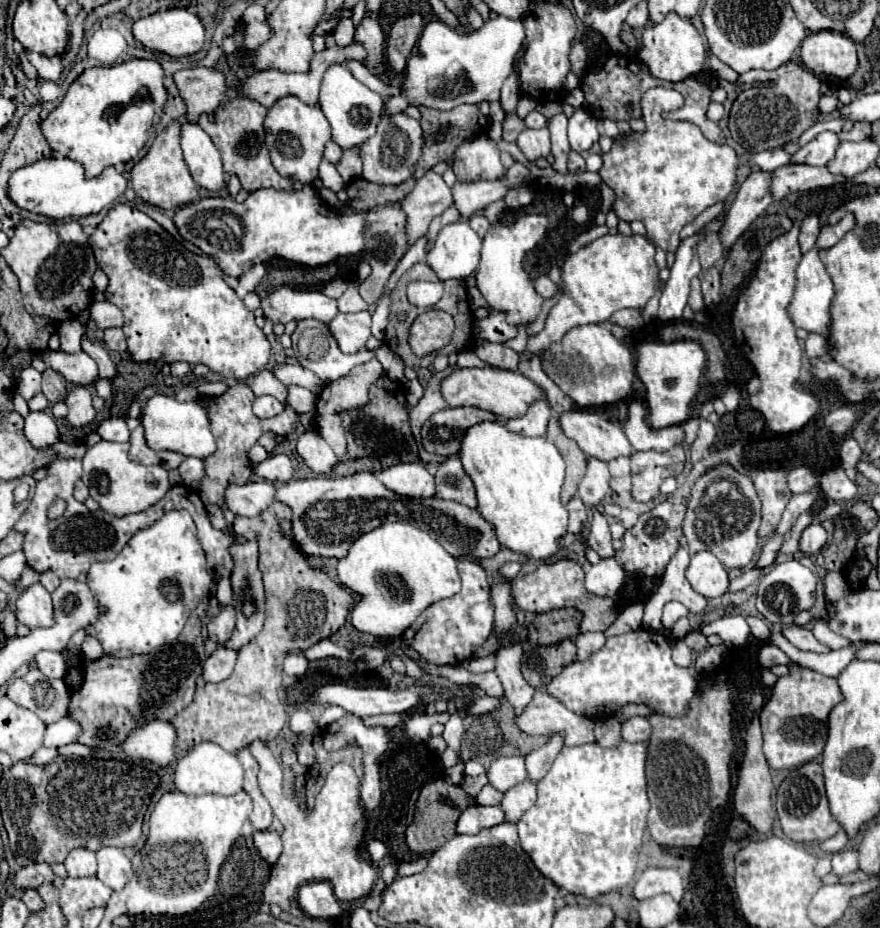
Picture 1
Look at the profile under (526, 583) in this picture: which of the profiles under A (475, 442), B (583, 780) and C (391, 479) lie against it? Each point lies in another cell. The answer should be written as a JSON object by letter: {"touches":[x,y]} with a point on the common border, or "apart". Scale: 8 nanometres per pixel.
{"A":{"touches":[537,559]},"B":"apart","C":"apart"}

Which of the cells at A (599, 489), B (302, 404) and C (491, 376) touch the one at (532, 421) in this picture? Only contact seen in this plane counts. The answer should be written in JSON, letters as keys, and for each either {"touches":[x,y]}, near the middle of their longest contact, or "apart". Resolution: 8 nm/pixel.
{"A":"apart","B":"apart","C":{"touches":[526,409]}}

